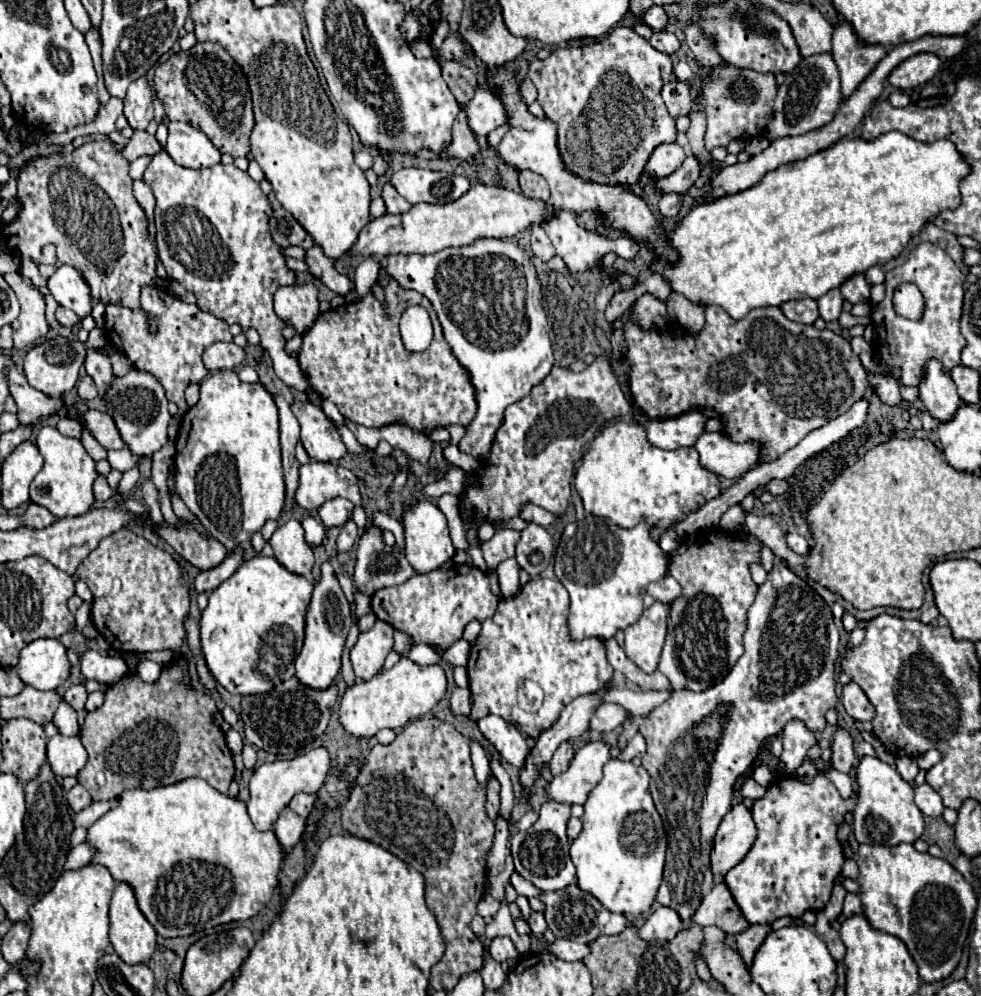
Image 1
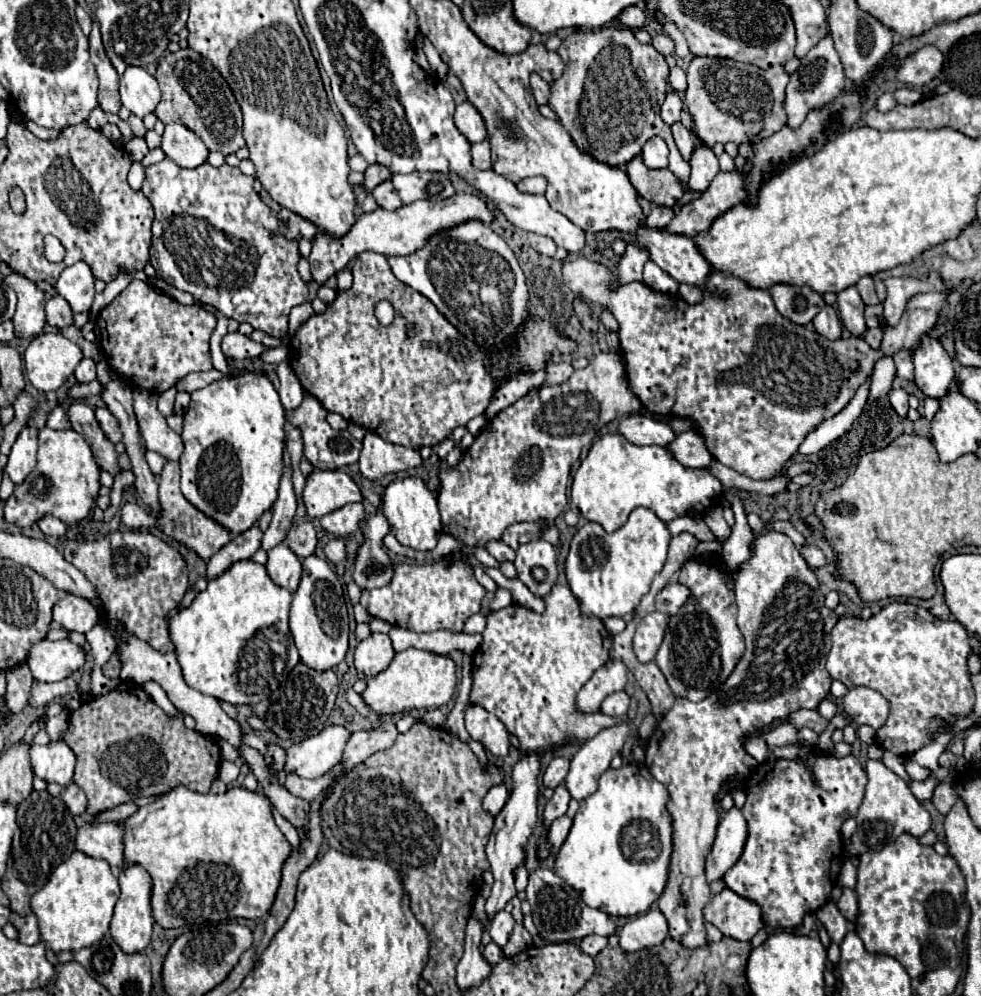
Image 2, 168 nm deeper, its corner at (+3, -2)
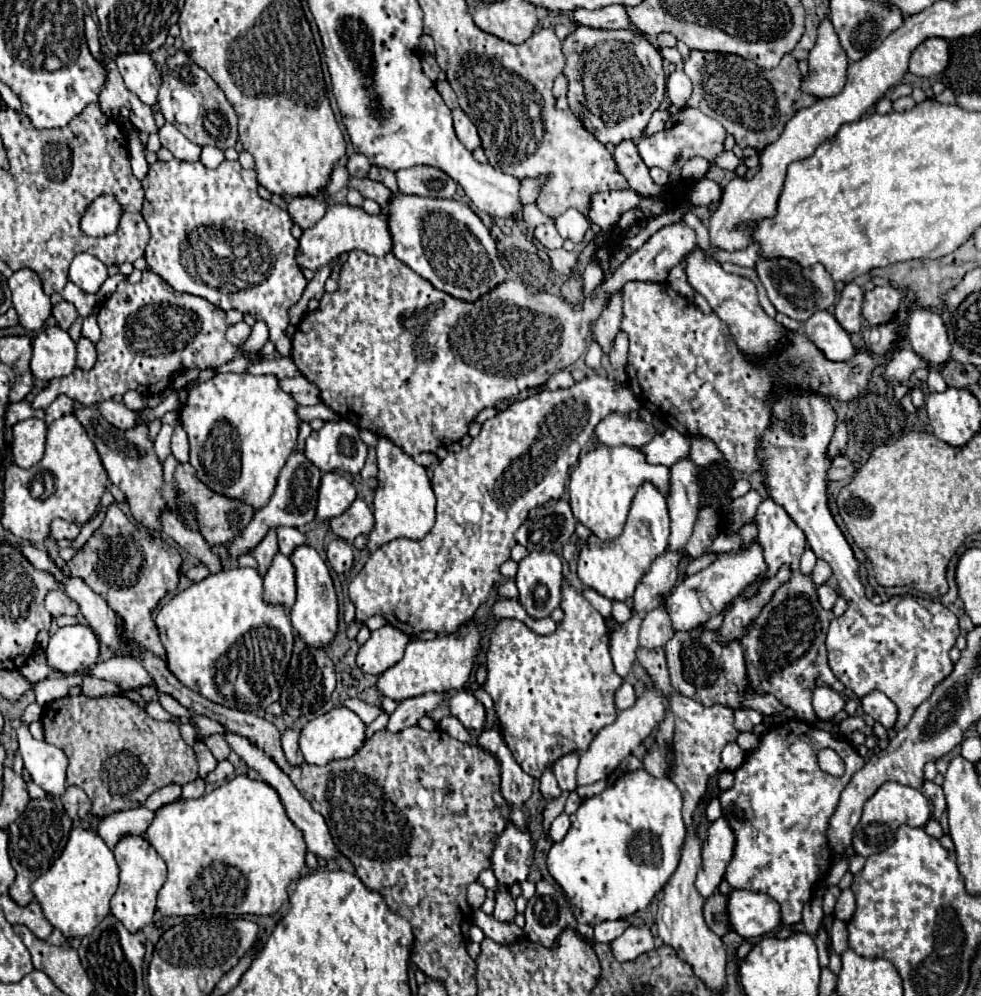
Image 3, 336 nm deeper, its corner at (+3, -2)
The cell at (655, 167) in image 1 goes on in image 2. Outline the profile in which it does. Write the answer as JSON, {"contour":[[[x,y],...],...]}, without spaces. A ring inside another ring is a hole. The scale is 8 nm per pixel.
{"contour":[[[653,137],[653,139],[647,139],[641,155],[649,169],[663,169],[663,167],[667,167],[669,147],[661,137]]]}

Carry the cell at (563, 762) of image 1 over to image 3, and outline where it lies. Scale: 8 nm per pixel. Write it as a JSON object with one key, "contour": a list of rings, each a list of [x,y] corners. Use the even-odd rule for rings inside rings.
{"contour":[[[545,769],[545,773],[541,775],[541,795],[549,801],[549,799],[555,799],[561,795],[559,791],[559,785],[557,785],[557,779],[553,775],[553,769]]]}

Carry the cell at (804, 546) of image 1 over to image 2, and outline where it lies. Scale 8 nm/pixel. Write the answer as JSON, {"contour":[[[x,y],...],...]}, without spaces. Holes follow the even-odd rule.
{"contour":[[[805,545],[805,547],[801,547],[799,551],[801,551],[803,559],[809,563],[811,569],[819,569],[819,567],[827,565],[827,559],[825,559],[825,555],[823,555],[823,551],[821,551],[819,547],[815,547],[815,545]]]}

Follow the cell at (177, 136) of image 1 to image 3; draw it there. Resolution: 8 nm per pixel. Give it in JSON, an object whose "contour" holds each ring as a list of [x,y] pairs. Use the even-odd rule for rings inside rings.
{"contour":[[[165,123],[161,129],[159,129],[159,139],[161,139],[161,145],[165,149],[169,149],[173,153],[175,159],[179,161],[189,161],[189,163],[195,163],[199,157],[201,157],[201,147],[193,141],[189,141],[175,125],[171,123]]]}

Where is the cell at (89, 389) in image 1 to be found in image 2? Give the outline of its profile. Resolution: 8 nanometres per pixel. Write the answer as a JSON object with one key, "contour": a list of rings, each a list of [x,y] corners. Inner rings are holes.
{"contour":[[[83,357],[81,363],[75,369],[75,377],[79,383],[89,383],[95,379],[95,361],[89,357]]]}

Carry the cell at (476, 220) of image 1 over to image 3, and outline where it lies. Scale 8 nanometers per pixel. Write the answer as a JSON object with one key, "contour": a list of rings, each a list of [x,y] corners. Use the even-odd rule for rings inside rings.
{"contour":[[[331,205],[323,219],[303,231],[303,237],[299,239],[299,251],[297,251],[297,263],[299,267],[317,271],[325,265],[329,265],[333,259],[341,257],[343,253],[349,253],[353,249],[367,251],[375,257],[385,257],[393,251],[393,237],[389,231],[389,213],[381,211],[379,215],[369,215],[361,207],[351,205]]]}

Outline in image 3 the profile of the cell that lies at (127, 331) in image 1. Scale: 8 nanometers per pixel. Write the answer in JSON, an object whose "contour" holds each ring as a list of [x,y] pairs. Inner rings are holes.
{"contour":[[[149,269],[143,271],[139,283],[131,285],[129,281],[121,281],[117,285],[117,291],[99,309],[97,323],[101,339],[93,369],[75,369],[67,377],[53,379],[33,399],[33,407],[45,409],[59,395],[69,395],[69,399],[83,405],[97,405],[111,397],[121,397],[127,391],[161,393],[183,369],[219,367],[241,357],[239,347],[225,339],[225,311],[197,295],[173,291],[169,283]]]}

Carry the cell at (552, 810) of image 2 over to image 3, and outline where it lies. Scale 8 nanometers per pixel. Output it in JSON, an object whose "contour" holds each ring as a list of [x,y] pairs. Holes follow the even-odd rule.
{"contour":[[[569,753],[569,755],[561,757],[561,759],[555,763],[553,773],[555,773],[555,777],[557,777],[557,783],[559,783],[561,791],[571,793],[571,791],[577,789],[577,783],[575,783],[577,763],[579,763],[579,759],[577,759],[575,753]]]}

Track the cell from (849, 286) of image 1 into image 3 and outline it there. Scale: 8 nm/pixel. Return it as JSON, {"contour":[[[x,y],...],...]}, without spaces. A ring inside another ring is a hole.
{"contour":[[[847,283],[835,305],[835,319],[843,325],[847,333],[857,333],[861,327],[861,305],[863,289],[855,283]]]}

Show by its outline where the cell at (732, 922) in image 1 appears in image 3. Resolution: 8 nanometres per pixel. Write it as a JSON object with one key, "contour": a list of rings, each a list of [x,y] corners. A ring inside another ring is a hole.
{"contour":[[[731,891],[727,899],[729,925],[743,939],[757,939],[781,925],[779,905],[765,893]]]}

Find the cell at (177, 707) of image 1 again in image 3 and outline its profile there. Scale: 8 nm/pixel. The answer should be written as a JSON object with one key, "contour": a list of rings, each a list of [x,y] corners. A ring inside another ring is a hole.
{"contour":[[[105,695],[105,697],[63,697],[43,707],[41,721],[45,725],[45,741],[61,747],[69,757],[67,785],[81,787],[91,799],[91,815],[105,817],[121,809],[139,807],[153,791],[167,785],[187,785],[195,781],[197,775],[197,755],[191,745],[183,741],[175,723],[161,723],[151,719],[143,707],[125,695]]]}

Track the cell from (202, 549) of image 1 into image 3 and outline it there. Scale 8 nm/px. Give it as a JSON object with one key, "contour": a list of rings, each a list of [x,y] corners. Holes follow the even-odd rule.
{"contour":[[[179,463],[177,469],[175,469],[173,479],[175,479],[177,493],[179,493],[179,501],[193,507],[195,517],[197,517],[197,523],[199,523],[199,533],[205,535],[205,541],[207,541],[211,547],[217,547],[217,545],[223,545],[223,543],[231,541],[231,539],[237,537],[237,535],[249,525],[249,521],[253,519],[253,513],[255,513],[255,511],[253,511],[247,503],[221,497],[221,495],[213,493],[211,489],[207,489],[199,479],[195,479],[195,471],[193,471],[193,467],[191,467],[189,463]]]}

